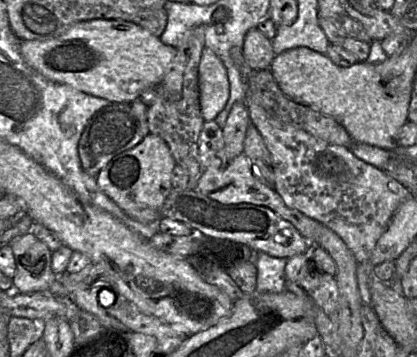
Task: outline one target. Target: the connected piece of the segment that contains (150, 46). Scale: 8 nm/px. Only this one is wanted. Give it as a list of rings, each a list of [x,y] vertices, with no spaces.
[[[95,19],[72,24],[58,37],[47,41],[23,40],[20,51],[30,67],[53,82],[110,102],[131,102],[161,82],[177,48],[164,44],[135,23]]]

